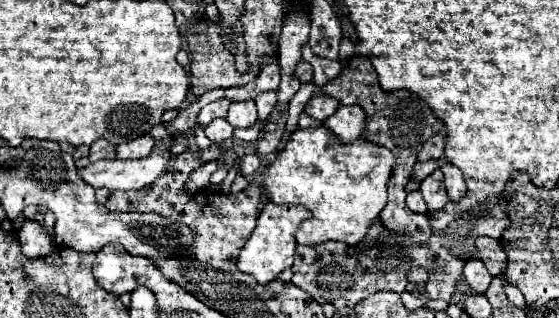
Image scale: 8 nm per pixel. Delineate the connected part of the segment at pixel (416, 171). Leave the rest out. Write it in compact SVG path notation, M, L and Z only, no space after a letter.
M436 160L436 162L416 162L416 166L412 168L412 176L410 176L410 180L414 180L414 182L422 182L428 174L432 174L436 168L440 166L440 162Z

